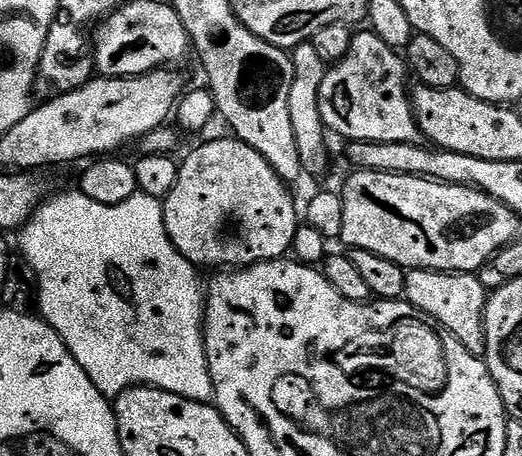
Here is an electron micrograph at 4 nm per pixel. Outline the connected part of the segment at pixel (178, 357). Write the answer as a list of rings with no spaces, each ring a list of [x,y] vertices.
[[[72,191],[72,193],[59,193],[56,197],[48,196],[46,200],[36,209],[34,215],[27,220],[19,237],[19,249],[22,260],[29,263],[35,272],[35,284],[37,286],[37,309],[44,321],[48,321],[61,335],[65,347],[81,363],[81,367],[93,379],[93,387],[101,391],[108,399],[120,397],[127,389],[133,389],[136,385],[149,385],[153,389],[164,389],[170,393],[181,395],[190,401],[214,402],[215,384],[209,375],[209,363],[207,352],[203,342],[203,310],[205,308],[205,285],[199,282],[196,266],[191,264],[189,259],[177,251],[177,247],[169,239],[165,219],[163,218],[163,201],[158,197],[150,197],[144,193],[137,192],[125,203],[106,205],[105,203],[93,203],[89,195]]]

